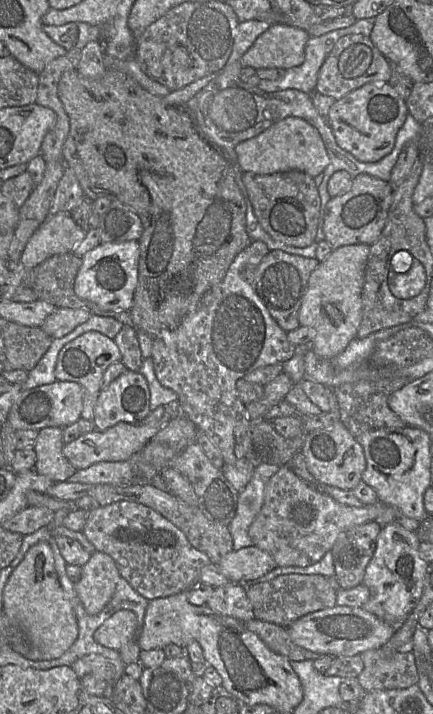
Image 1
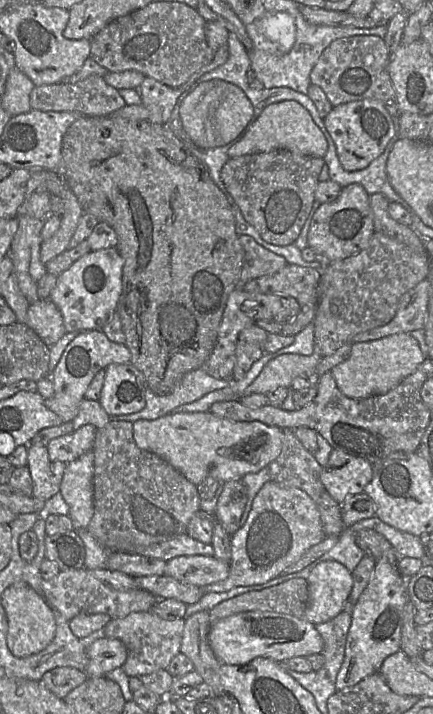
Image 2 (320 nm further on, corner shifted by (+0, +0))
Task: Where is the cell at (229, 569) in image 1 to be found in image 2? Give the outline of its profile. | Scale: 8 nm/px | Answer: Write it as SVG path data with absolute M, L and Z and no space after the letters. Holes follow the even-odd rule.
M179 556L167 561L164 575L198 587L225 580L230 563L212 556Z

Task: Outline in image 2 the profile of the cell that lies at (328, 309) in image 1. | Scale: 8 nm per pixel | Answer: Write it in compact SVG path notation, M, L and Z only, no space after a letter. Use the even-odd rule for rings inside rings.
M333 449L326 465L322 467L321 482L330 496L339 504L353 495L364 492L373 477L373 465L367 460Z

